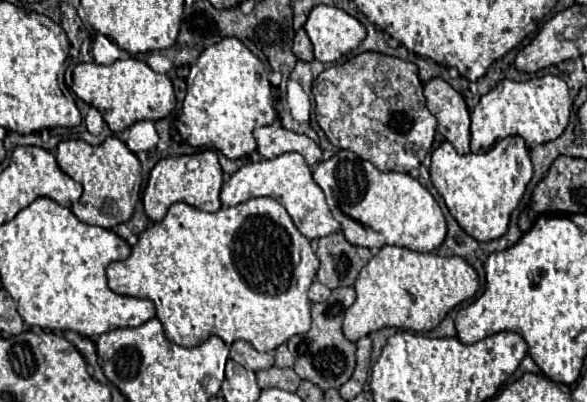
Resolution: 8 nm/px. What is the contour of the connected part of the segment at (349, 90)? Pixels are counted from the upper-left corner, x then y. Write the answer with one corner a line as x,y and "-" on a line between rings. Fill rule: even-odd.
379,52
357,54
345,64
331,66
319,74
313,84
313,96
317,122
329,142
369,160
381,172
409,172
419,168
431,150
437,120
425,106
423,82
413,62
-
343,102
349,102
351,114
343,110
-
333,124
341,124
341,130
335,132

